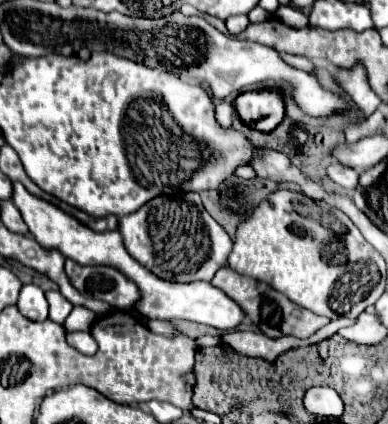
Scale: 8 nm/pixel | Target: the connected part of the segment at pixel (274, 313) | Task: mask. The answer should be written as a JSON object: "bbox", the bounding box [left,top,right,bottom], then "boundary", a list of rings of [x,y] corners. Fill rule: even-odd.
{"bbox":[212,266,330,338],"boundary":[[[226,266],[216,272],[216,276],[212,278],[212,284],[216,288],[220,288],[226,296],[230,296],[242,308],[242,312],[270,338],[282,338],[282,336],[308,338],[316,330],[320,330],[322,326],[326,326],[330,322],[324,316],[318,316],[306,308],[294,306],[284,294],[272,290],[268,284],[262,284],[262,282],[248,278],[248,276],[238,276],[236,272],[230,272],[230,268],[226,268]]]}

